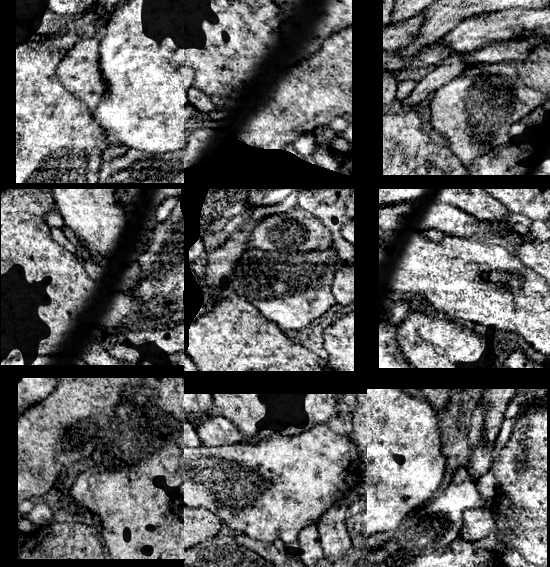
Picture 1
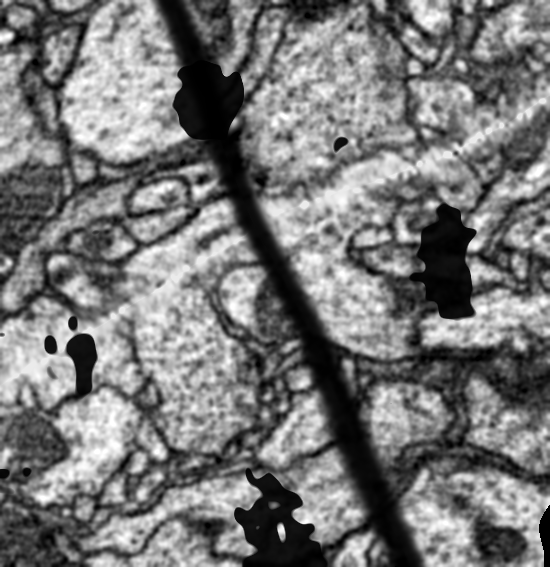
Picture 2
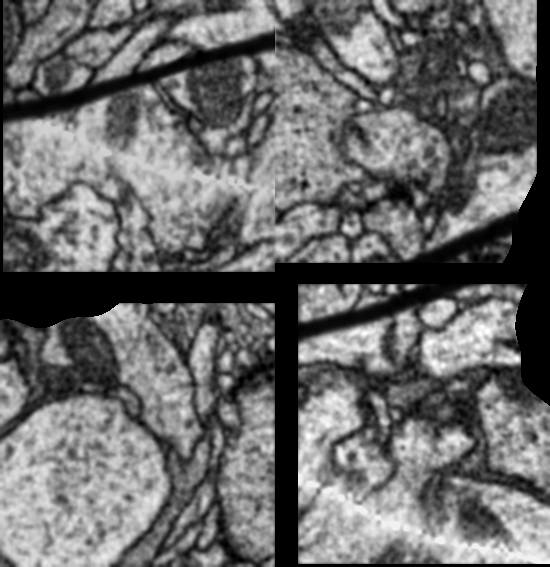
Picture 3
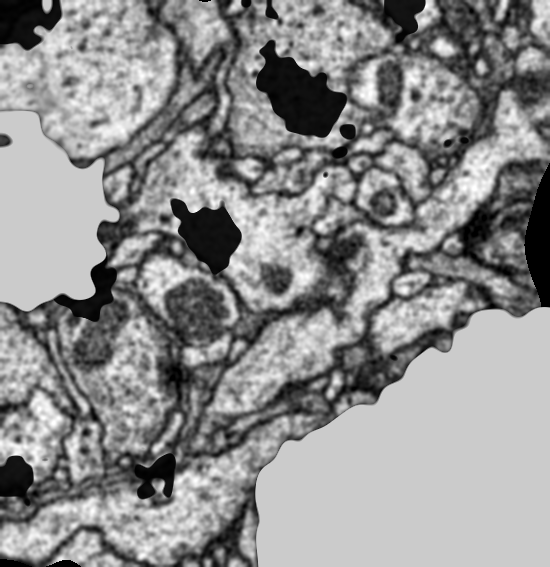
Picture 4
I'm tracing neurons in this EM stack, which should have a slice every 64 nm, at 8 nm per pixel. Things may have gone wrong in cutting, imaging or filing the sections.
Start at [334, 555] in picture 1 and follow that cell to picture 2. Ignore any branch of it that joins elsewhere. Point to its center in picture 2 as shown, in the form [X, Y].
[114, 494]

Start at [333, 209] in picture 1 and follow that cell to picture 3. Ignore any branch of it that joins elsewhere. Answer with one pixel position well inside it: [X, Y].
[113, 11]

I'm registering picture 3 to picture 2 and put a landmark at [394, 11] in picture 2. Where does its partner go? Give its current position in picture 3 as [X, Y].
[330, 54]

